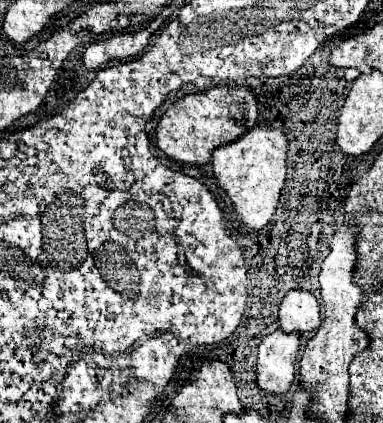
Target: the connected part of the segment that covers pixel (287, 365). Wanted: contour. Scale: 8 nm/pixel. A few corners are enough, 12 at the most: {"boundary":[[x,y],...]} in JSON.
{"boundary":[[300,333],[262,339],[256,383],[286,393],[294,381]]}

